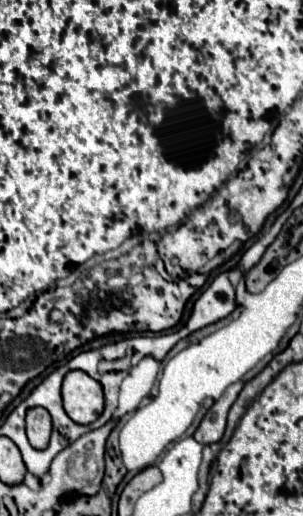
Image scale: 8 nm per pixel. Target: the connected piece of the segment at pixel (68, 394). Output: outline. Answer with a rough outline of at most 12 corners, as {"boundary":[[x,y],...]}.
{"boundary":[[68,372],[64,410],[76,424],[104,410],[102,386],[86,372]]}

